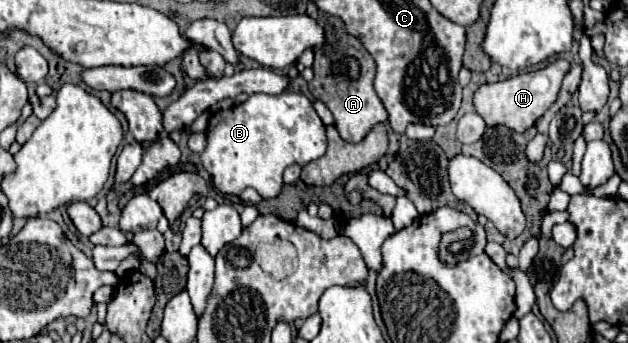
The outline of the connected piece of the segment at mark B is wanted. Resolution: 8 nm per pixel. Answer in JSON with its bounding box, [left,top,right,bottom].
[201,91,325,199]

